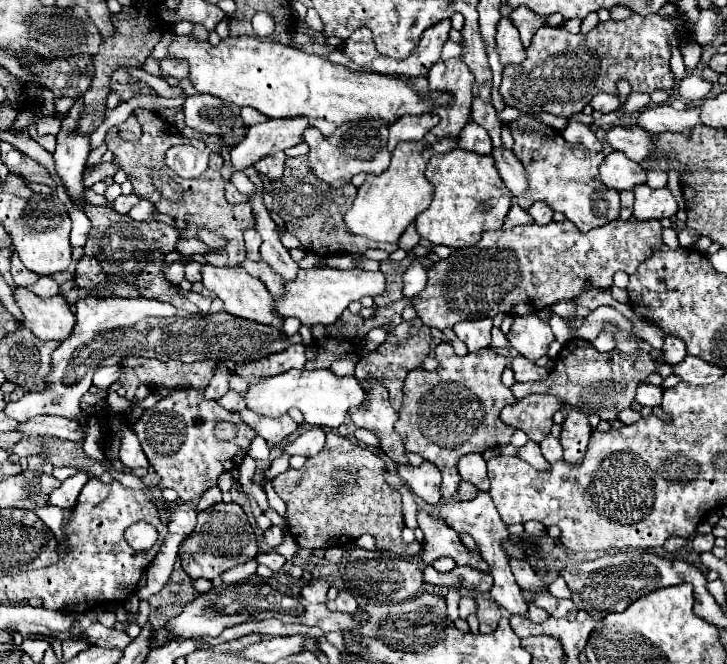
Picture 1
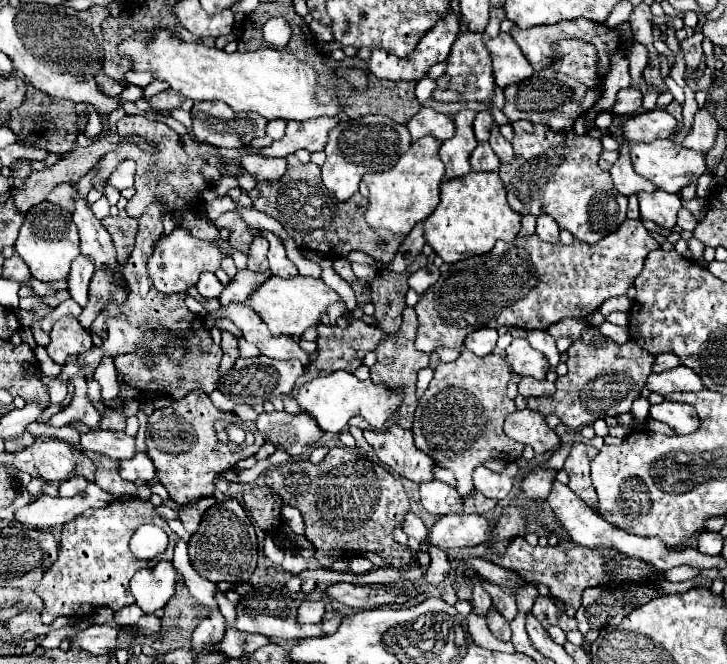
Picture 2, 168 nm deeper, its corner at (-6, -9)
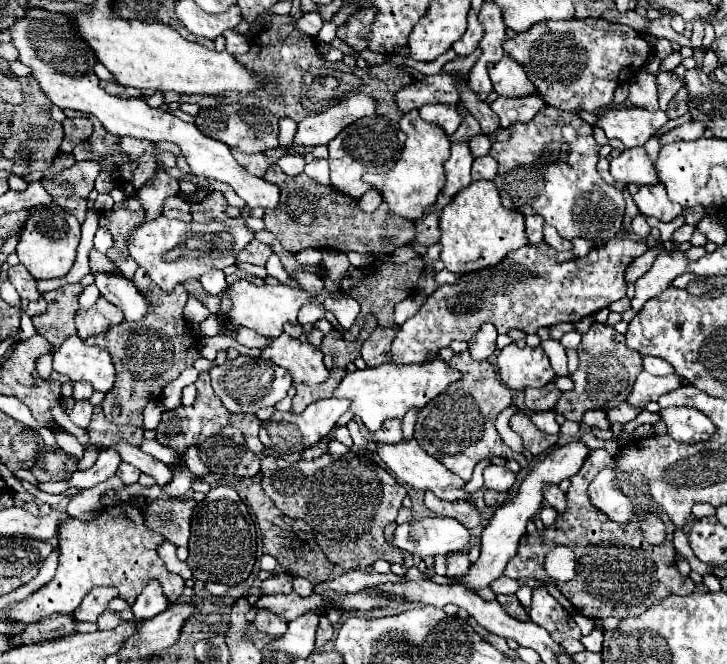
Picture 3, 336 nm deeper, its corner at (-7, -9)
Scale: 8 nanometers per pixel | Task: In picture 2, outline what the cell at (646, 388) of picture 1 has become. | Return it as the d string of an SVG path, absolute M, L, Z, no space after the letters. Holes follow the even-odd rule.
M661 402L651 406L651 418L665 422L675 434L691 434L699 428L699 416L693 406L681 402Z

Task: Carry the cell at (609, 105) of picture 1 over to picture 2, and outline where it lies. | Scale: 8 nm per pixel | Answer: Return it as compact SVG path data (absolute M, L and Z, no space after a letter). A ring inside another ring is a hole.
M627 88L617 94L617 102L613 106L613 114L635 114L643 104L643 94L637 88Z

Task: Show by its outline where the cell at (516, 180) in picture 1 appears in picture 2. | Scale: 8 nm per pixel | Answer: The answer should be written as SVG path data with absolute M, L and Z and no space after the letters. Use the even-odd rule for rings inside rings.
M493 124L493 126L491 126L489 144L491 144L493 152L501 158L501 162L509 162L509 160L513 160L513 146L511 146L503 136L501 136L501 132L499 132L499 126L497 126L497 124Z

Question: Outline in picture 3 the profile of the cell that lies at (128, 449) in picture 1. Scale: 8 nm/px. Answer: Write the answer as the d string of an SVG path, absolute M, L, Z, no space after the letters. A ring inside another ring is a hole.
M122 462L118 466L118 472L116 474L124 480L124 484L134 484L134 482L138 482L138 476L140 476L138 468L134 468L132 464L126 464L126 462Z

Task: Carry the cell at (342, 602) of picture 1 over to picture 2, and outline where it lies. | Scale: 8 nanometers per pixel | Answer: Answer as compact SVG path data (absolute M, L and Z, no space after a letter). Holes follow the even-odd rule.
M325 612L323 622L321 622L323 634L333 634L339 628L339 624L341 624L341 618L335 612Z

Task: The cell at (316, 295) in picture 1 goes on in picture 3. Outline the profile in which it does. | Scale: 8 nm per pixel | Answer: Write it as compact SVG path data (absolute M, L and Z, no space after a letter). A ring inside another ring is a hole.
M238 280L232 288L224 292L232 300L232 310L228 314L228 326L236 332L240 326L252 328L260 336L266 338L276 338L284 332L284 324L296 324L298 322L298 312L304 304L312 300L312 296L304 288L292 288L288 284L276 284L276 286L256 286L248 280Z

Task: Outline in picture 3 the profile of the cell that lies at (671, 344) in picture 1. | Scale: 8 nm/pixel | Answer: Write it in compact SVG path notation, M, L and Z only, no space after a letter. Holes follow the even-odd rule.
M644 358L644 370L654 376L666 376L674 372L674 368L662 358Z

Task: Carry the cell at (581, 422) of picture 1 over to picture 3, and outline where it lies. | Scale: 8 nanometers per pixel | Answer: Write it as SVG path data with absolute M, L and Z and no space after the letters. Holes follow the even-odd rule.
M592 450L584 460L584 466L578 470L578 474L570 478L570 488L566 492L568 510L558 516L552 528L546 528L544 536L540 536L538 532L522 536L516 556L508 562L504 570L504 574L510 578L534 578L542 582L554 582L582 616L594 620L606 616L616 616L616 618L638 616L646 608L658 604L670 594L686 596L696 588L690 578L682 576L676 570L672 558L674 528L670 522L664 522L666 540L654 546L648 540L644 540L642 532L638 532L638 520L632 520L628 524L618 524L590 502L588 496L590 482L602 468L610 466L612 462L614 458L606 450ZM548 542L554 542L554 546L570 546L570 550L576 554L578 572L570 582L558 582L550 578L548 572L544 570Z

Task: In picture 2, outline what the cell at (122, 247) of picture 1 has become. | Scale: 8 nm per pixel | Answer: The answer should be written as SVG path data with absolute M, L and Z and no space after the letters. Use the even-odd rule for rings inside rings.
M95 272L91 286L89 286L89 302L83 308L81 316L77 318L79 324L87 330L93 320L97 318L97 314L101 310L105 310L105 306L115 300L117 304L127 300L127 290L125 288L115 288L113 284L113 276L109 276L109 272Z

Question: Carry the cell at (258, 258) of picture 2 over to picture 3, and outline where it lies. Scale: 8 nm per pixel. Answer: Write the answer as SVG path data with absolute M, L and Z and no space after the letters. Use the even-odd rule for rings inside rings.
M252 240L240 254L238 254L238 262L250 262L250 264L256 264L256 266L264 266L268 262L272 254L272 248L264 242L258 242L258 240Z

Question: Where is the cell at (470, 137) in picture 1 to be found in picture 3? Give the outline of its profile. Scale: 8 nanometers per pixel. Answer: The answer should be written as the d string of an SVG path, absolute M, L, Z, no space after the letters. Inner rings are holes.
M490 154L476 158L472 164L472 180L494 180L496 172L498 172L498 162Z

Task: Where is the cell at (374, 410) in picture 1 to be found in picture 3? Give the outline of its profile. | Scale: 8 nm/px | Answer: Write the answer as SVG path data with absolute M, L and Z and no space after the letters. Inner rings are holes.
M414 438L410 440L402 440L398 444L382 444L378 442L378 456L382 458L382 462L388 466L388 470L402 482L412 486L414 490L432 490L438 498L444 500L468 500L470 494L462 492L464 488L464 480L454 476L446 466L442 466L438 460L434 460L432 456L428 456Z

